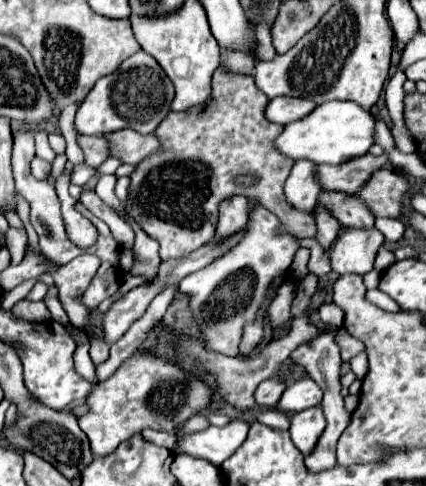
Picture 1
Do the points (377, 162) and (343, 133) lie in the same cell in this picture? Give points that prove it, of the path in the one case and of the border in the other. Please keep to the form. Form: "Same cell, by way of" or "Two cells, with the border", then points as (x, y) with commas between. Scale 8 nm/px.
Two cells, with the border (316, 165), (341, 165), (346, 161), (351, 161), (352, 159), (354, 159), (354, 157), (361, 157), (364, 156), (364, 153), (369, 152)

